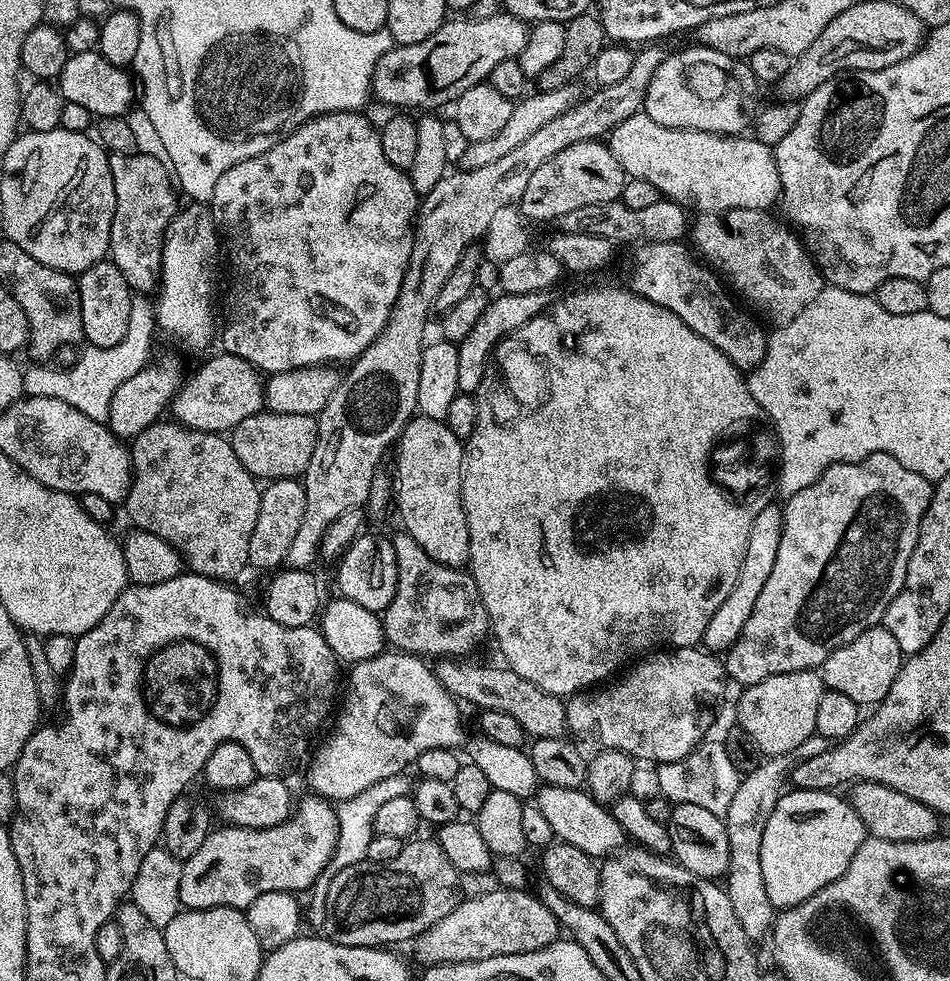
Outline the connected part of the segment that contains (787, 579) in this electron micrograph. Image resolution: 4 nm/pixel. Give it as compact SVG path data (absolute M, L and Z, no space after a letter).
M875 452L865 460L855 460L852 464L832 464L806 490L798 490L798 494L787 497L784 509L784 525L782 526L782 543L778 545L778 559L774 561L774 571L762 586L762 594L758 594L758 602L754 602L754 611L746 626L742 626L742 634L738 636L732 647L723 657L722 663L727 679L739 686L757 684L774 674L787 672L806 672L819 669L824 659L838 646L858 638L867 628L877 627L883 621L890 602L902 590L906 578L906 566L910 562L910 554L914 554L914 546L920 537L920 523L926 514L926 506L932 497L933 481L922 478L922 474L914 474L914 470L906 470L898 458L885 452Z

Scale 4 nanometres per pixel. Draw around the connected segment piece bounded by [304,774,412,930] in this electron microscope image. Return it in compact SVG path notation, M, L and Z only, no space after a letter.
M405 775L391 776L367 787L362 793L354 798L341 800L335 805L336 821L338 822L338 836L336 838L335 850L330 862L323 868L322 874L312 883L308 898L308 904L304 910L305 923L312 930L323 929L326 910L326 896L329 894L330 882L347 866L363 863L368 857L369 844L375 833L373 816L378 812L383 803L390 802L393 798L400 798L411 793L412 784L405 779Z

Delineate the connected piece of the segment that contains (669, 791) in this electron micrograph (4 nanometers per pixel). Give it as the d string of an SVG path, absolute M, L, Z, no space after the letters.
M701 743L690 754L686 754L686 758L659 765L655 769L656 784L660 787L657 788L659 795L670 800L673 805L703 806L710 810L710 814L722 818L726 810L730 810L734 790L738 790L742 776L736 773L736 764L722 745L708 743Z

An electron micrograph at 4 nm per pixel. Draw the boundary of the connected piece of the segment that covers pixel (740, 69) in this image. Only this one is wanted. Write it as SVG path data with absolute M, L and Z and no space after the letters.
M695 47L684 48L673 56L672 53L665 55L662 66L658 66L658 70L654 70L654 78L650 78L642 109L643 115L667 128L692 128L695 132L716 132L719 136L739 136L747 133L750 121L758 112L758 81L755 74L747 63L738 62L737 57L727 56L708 47Z

